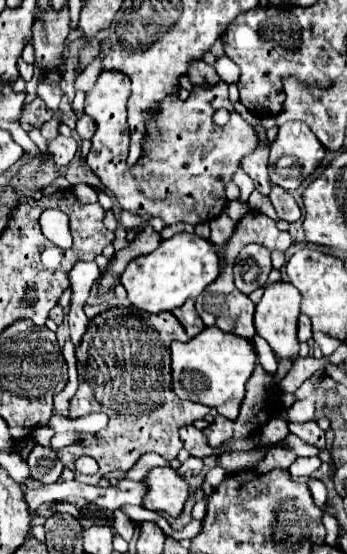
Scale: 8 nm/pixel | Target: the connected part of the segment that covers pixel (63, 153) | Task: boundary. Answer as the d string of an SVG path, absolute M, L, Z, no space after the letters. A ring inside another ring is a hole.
M59 135L57 139L49 141L49 151L53 155L53 161L57 167L67 165L75 155L77 155L77 141L73 137L63 137Z

